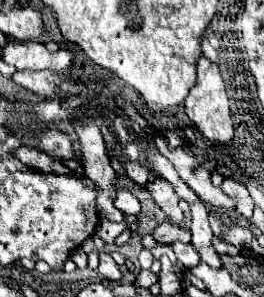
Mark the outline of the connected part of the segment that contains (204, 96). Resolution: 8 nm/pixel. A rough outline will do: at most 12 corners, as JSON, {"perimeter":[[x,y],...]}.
{"perimeter":[[198,59],[186,115],[212,143],[234,125],[218,65]]}

